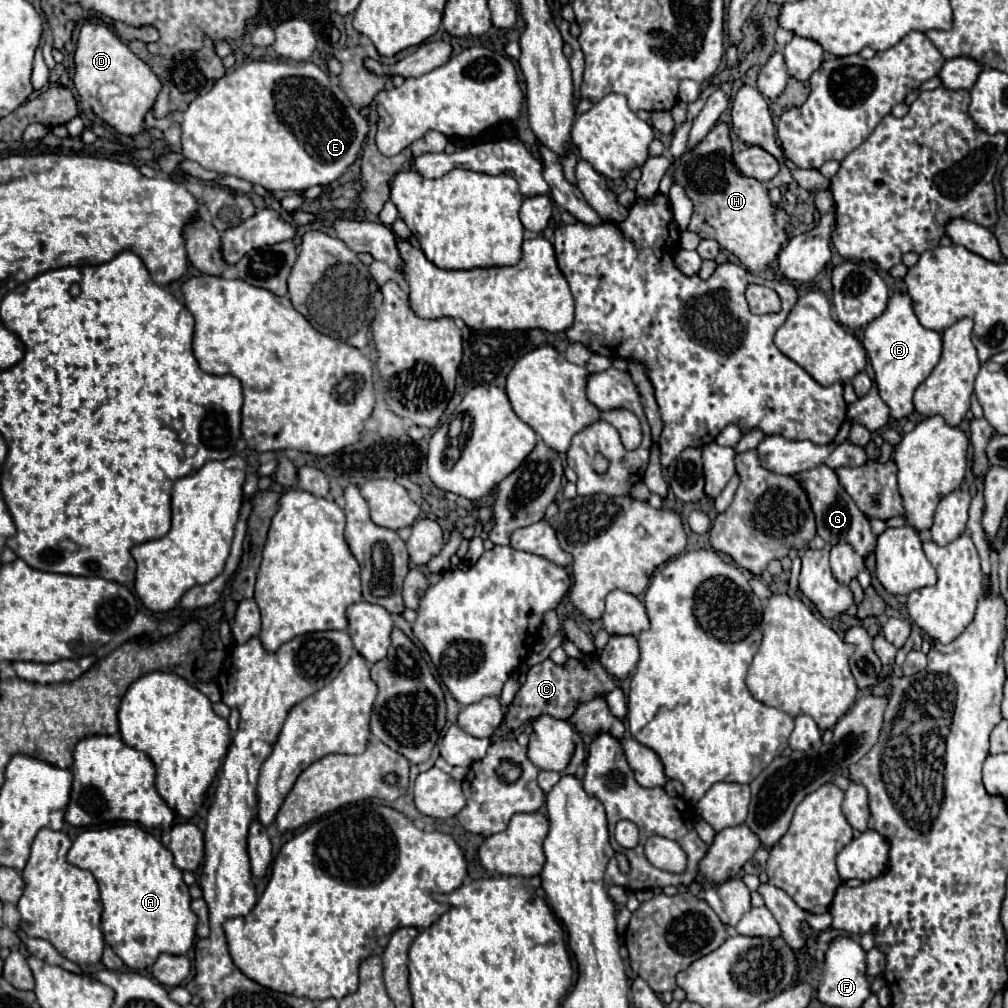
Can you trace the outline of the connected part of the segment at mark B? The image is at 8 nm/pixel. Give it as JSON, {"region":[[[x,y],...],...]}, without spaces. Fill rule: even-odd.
{"region":[[[895,291],[889,301],[887,309],[881,317],[873,319],[865,327],[863,347],[867,349],[869,361],[875,371],[875,381],[879,385],[881,397],[889,403],[891,417],[903,419],[913,413],[913,391],[927,379],[933,367],[941,359],[941,333],[933,329],[925,329],[913,313],[913,303],[907,293]]]}

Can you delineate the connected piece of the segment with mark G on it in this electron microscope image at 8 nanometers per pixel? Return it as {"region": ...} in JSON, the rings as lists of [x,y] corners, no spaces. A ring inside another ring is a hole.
{"region":[[[817,467],[813,471],[805,471],[805,475],[795,475],[795,479],[801,483],[801,487],[807,491],[815,519],[817,519],[817,535],[831,545],[849,543],[855,553],[859,553],[863,559],[875,551],[877,537],[871,533],[869,519],[857,509],[853,499],[843,491],[843,487],[837,481],[837,475],[829,467]]]}

